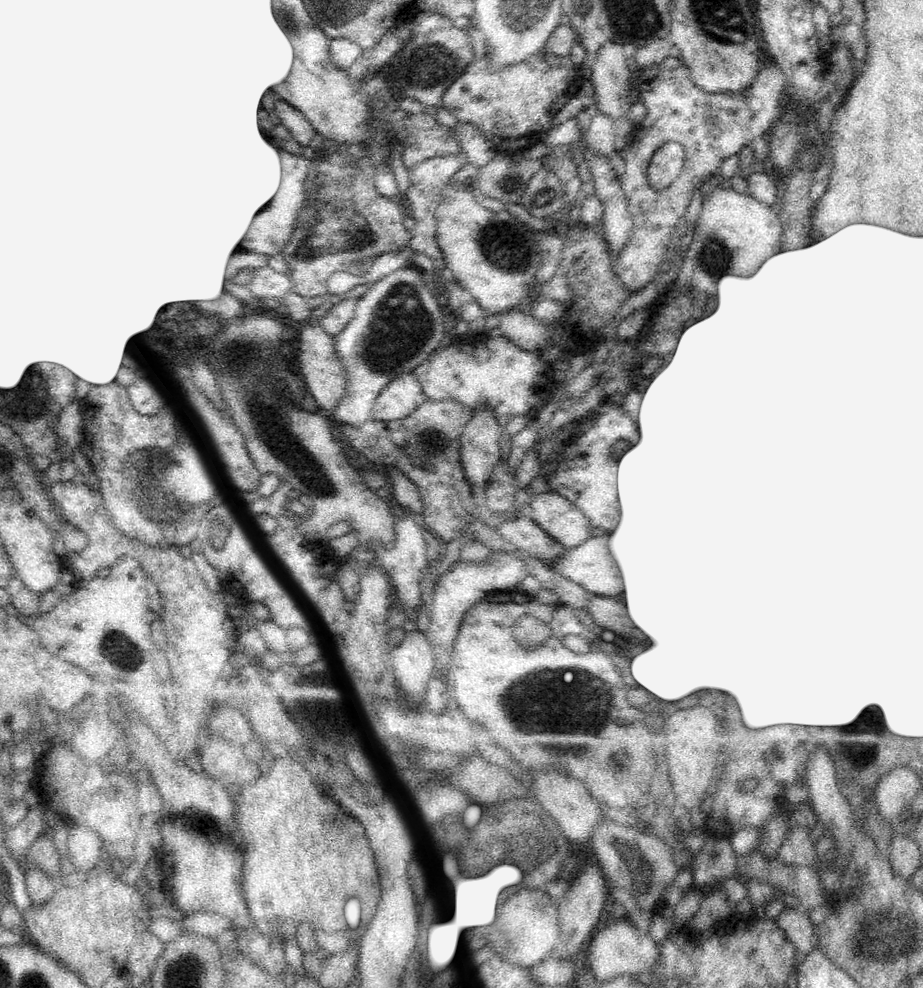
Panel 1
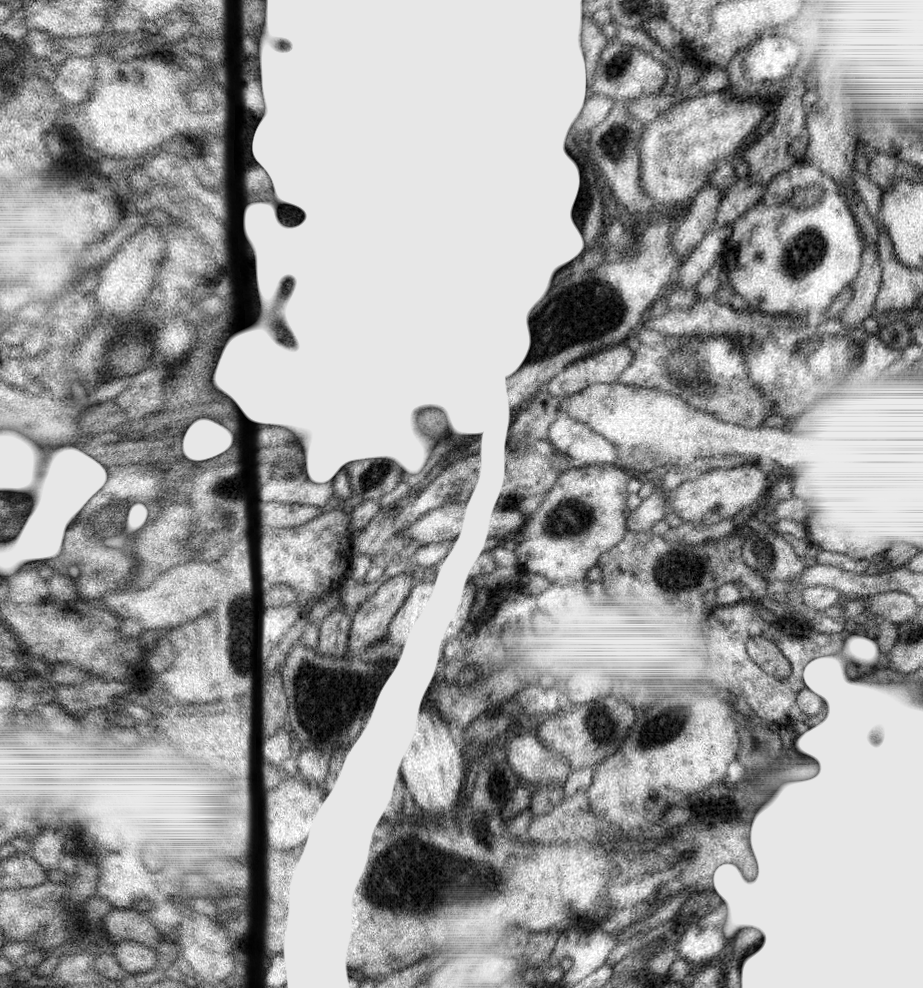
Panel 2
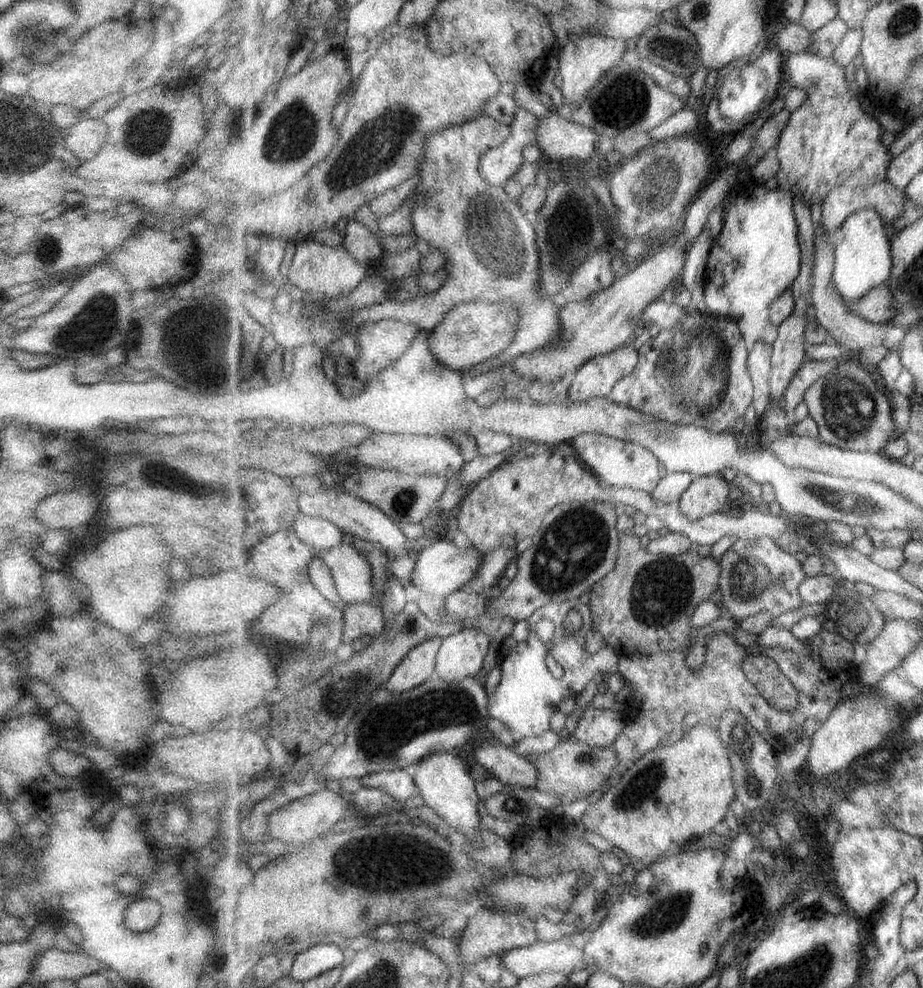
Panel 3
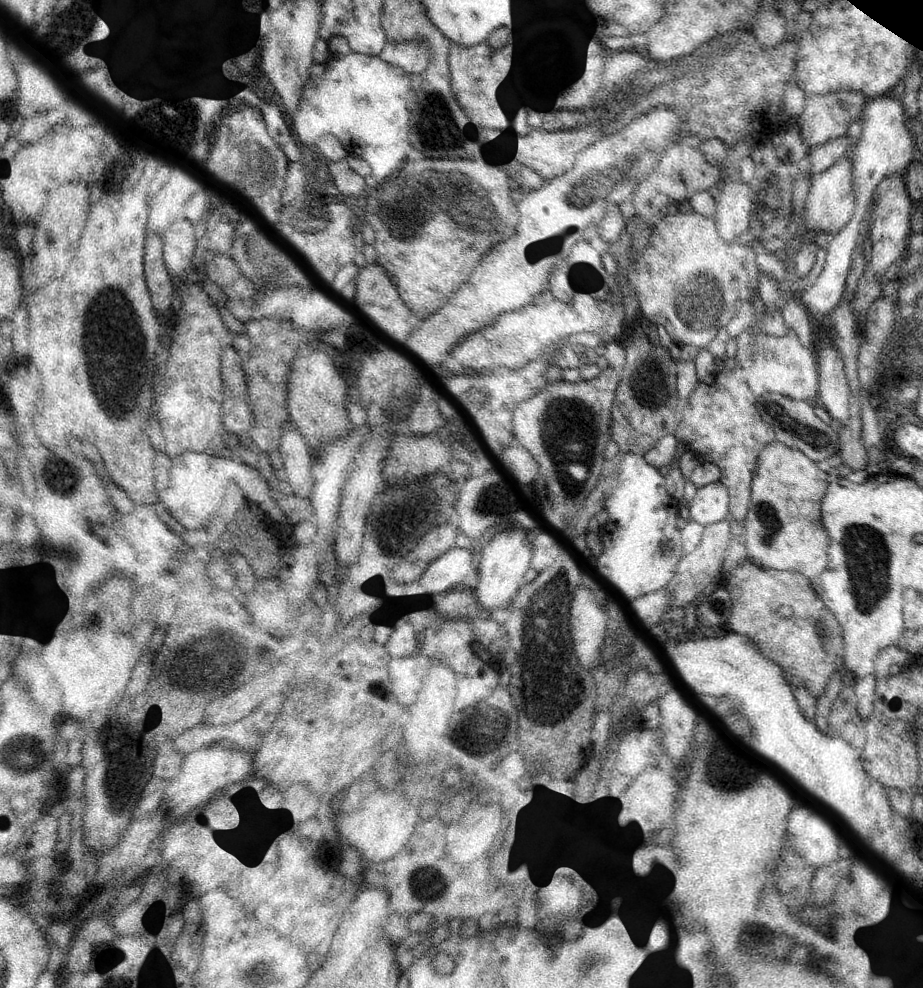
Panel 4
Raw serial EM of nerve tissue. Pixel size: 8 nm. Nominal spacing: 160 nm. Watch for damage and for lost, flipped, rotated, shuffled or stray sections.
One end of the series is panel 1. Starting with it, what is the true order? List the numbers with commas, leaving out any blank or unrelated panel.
1, 2, 3, 4

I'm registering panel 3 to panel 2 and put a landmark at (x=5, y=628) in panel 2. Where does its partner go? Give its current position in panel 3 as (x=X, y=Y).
(x=4, y=658)

